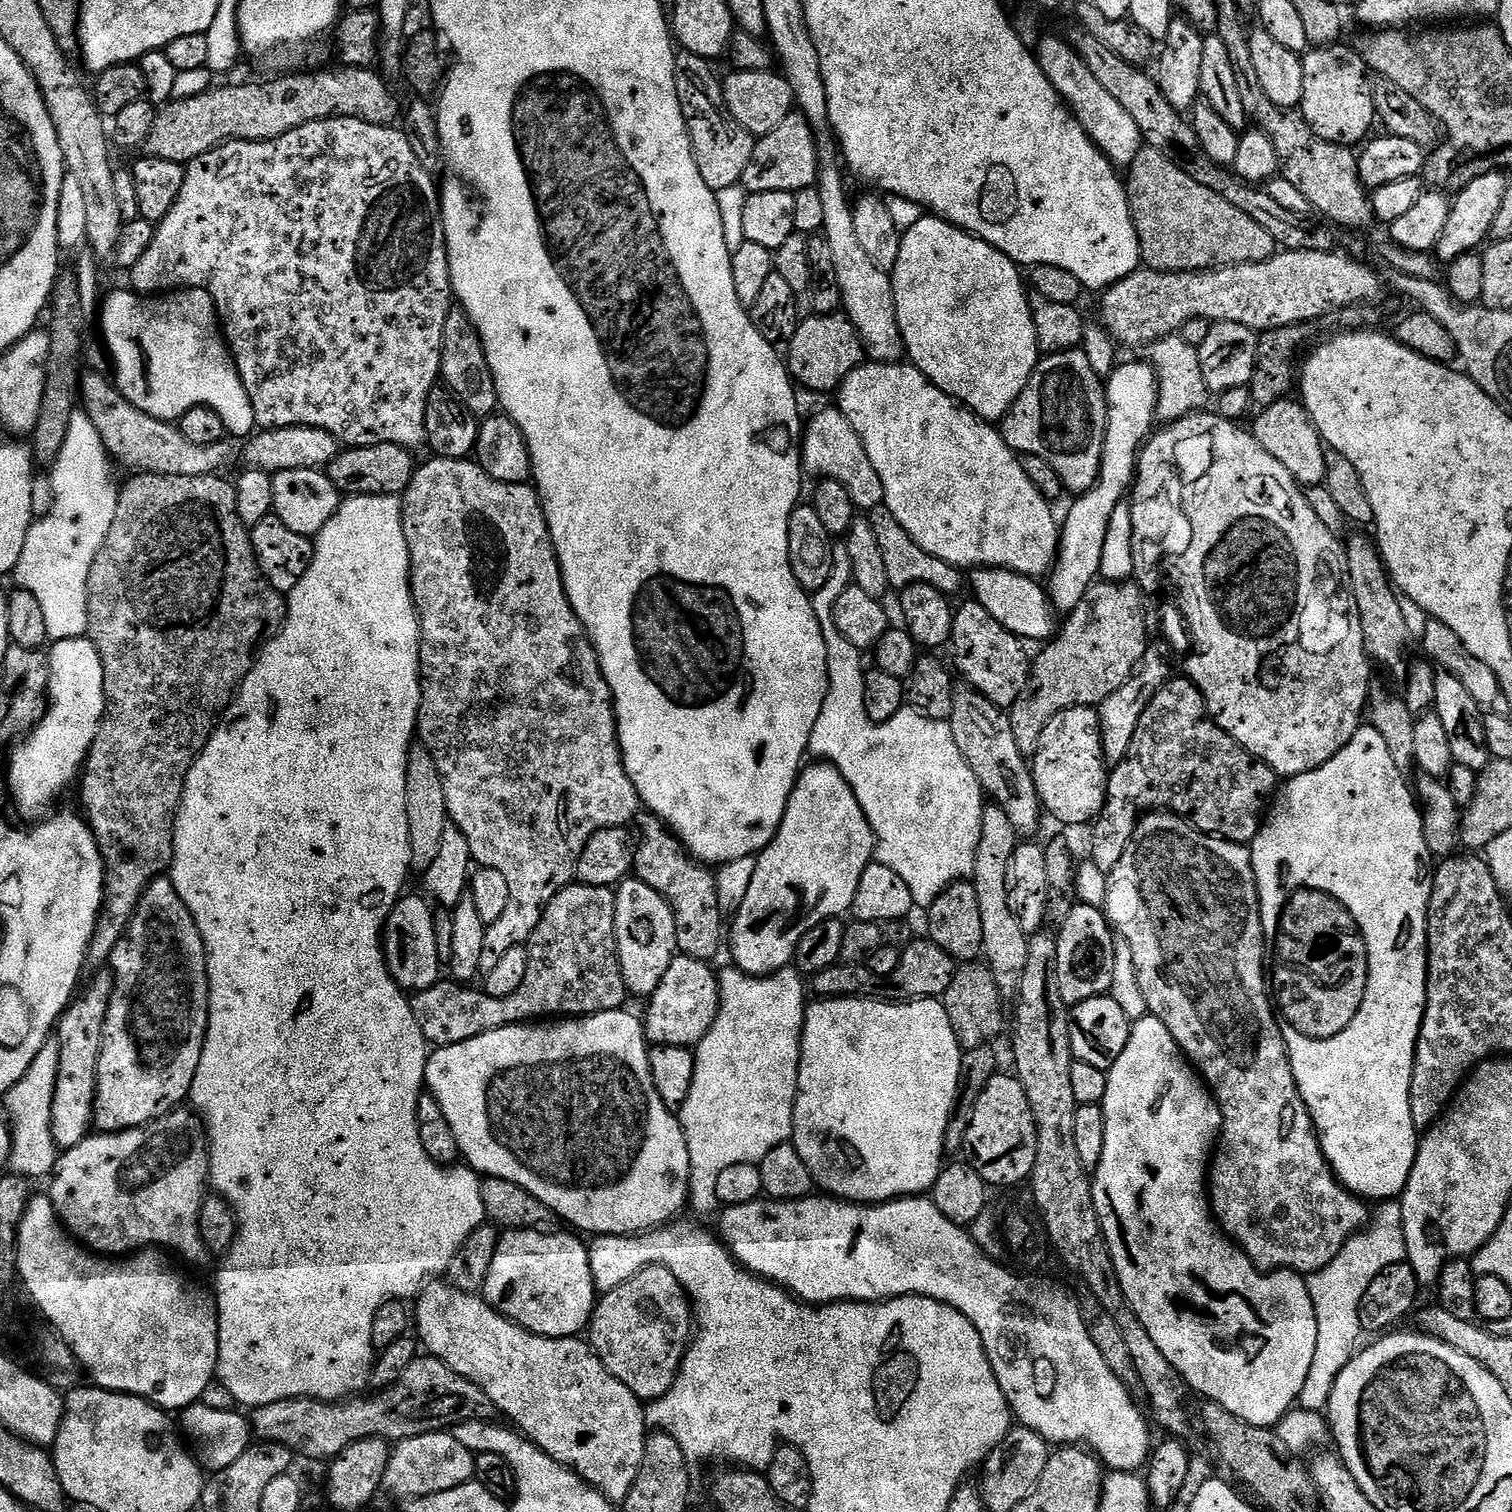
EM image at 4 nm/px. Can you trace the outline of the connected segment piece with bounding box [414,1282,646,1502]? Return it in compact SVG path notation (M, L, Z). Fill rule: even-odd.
M440 1282L425 1284L423 1292L415 1301L415 1304L417 1304L416 1312L414 1308L414 1332L422 1345L423 1351L427 1355L436 1357L447 1368L454 1370L462 1378L474 1382L474 1386L478 1386L478 1390L482 1390L482 1394L486 1394L486 1398L490 1398L490 1402L494 1402L497 1413L501 1417L504 1415L505 1418L503 1417L503 1419L505 1421L513 1420L513 1422L508 1422L515 1425L527 1439L531 1440L537 1448L541 1448L548 1457L576 1473L595 1492L602 1493L606 1499L613 1502L624 1500L626 1494L630 1494L630 1486L634 1486L634 1478L638 1478L642 1466L642 1454L644 1453L644 1441L646 1439L645 1405L639 1398L629 1388L622 1386L622 1382L618 1382L618 1378L614 1378L608 1373L606 1366L602 1366L602 1362L593 1352L592 1345L583 1339L574 1336L539 1336L533 1332L527 1332L525 1328L517 1326L513 1320L508 1320L500 1312L494 1311L479 1295L453 1288L447 1282L436 1283Z

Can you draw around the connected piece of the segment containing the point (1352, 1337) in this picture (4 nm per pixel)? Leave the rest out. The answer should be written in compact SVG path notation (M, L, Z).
M1384 1202L1371 1213L1367 1225L1360 1229L1342 1246L1338 1258L1322 1270L1307 1277L1310 1298L1314 1302L1314 1314L1318 1318L1318 1346L1314 1346L1314 1366L1306 1374L1306 1386L1302 1386L1299 1407L1311 1412L1323 1413L1328 1406L1332 1387L1336 1385L1338 1374L1352 1361L1357 1351L1356 1339L1362 1336L1358 1306L1362 1294L1386 1266L1405 1263L1408 1254L1406 1239L1406 1217L1400 1204Z

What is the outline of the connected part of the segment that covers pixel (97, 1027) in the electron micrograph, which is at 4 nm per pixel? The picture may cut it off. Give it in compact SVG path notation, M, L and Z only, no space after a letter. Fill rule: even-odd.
M108 970L91 973L92 981L77 991L73 1001L64 1009L54 1029L60 1043L58 1050L57 1080L54 1082L53 1108L50 1110L50 1133L57 1149L67 1150L78 1146L93 1131L92 1107L96 1101L96 1071L102 1026L106 1022L106 1010L116 989L116 977Z

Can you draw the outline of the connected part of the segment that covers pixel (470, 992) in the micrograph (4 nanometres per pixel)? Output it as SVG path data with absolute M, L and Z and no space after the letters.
M579 882L569 884L567 888L554 894L534 934L530 934L526 945L526 978L522 978L522 986L518 986L514 994L506 994L506 998L494 998L489 992L476 986L438 982L430 990L422 990L411 997L414 1022L418 1022L418 1030L422 1030L429 1045L445 1048L461 1044L470 1038L478 1038L482 1034L490 1034L490 1030L502 1030L506 1026L536 1022L541 1018L575 1018L621 1011L625 1007L624 999L629 999L630 993L622 978L618 958L618 942L614 930L615 909L616 893L612 888L586 886Z

